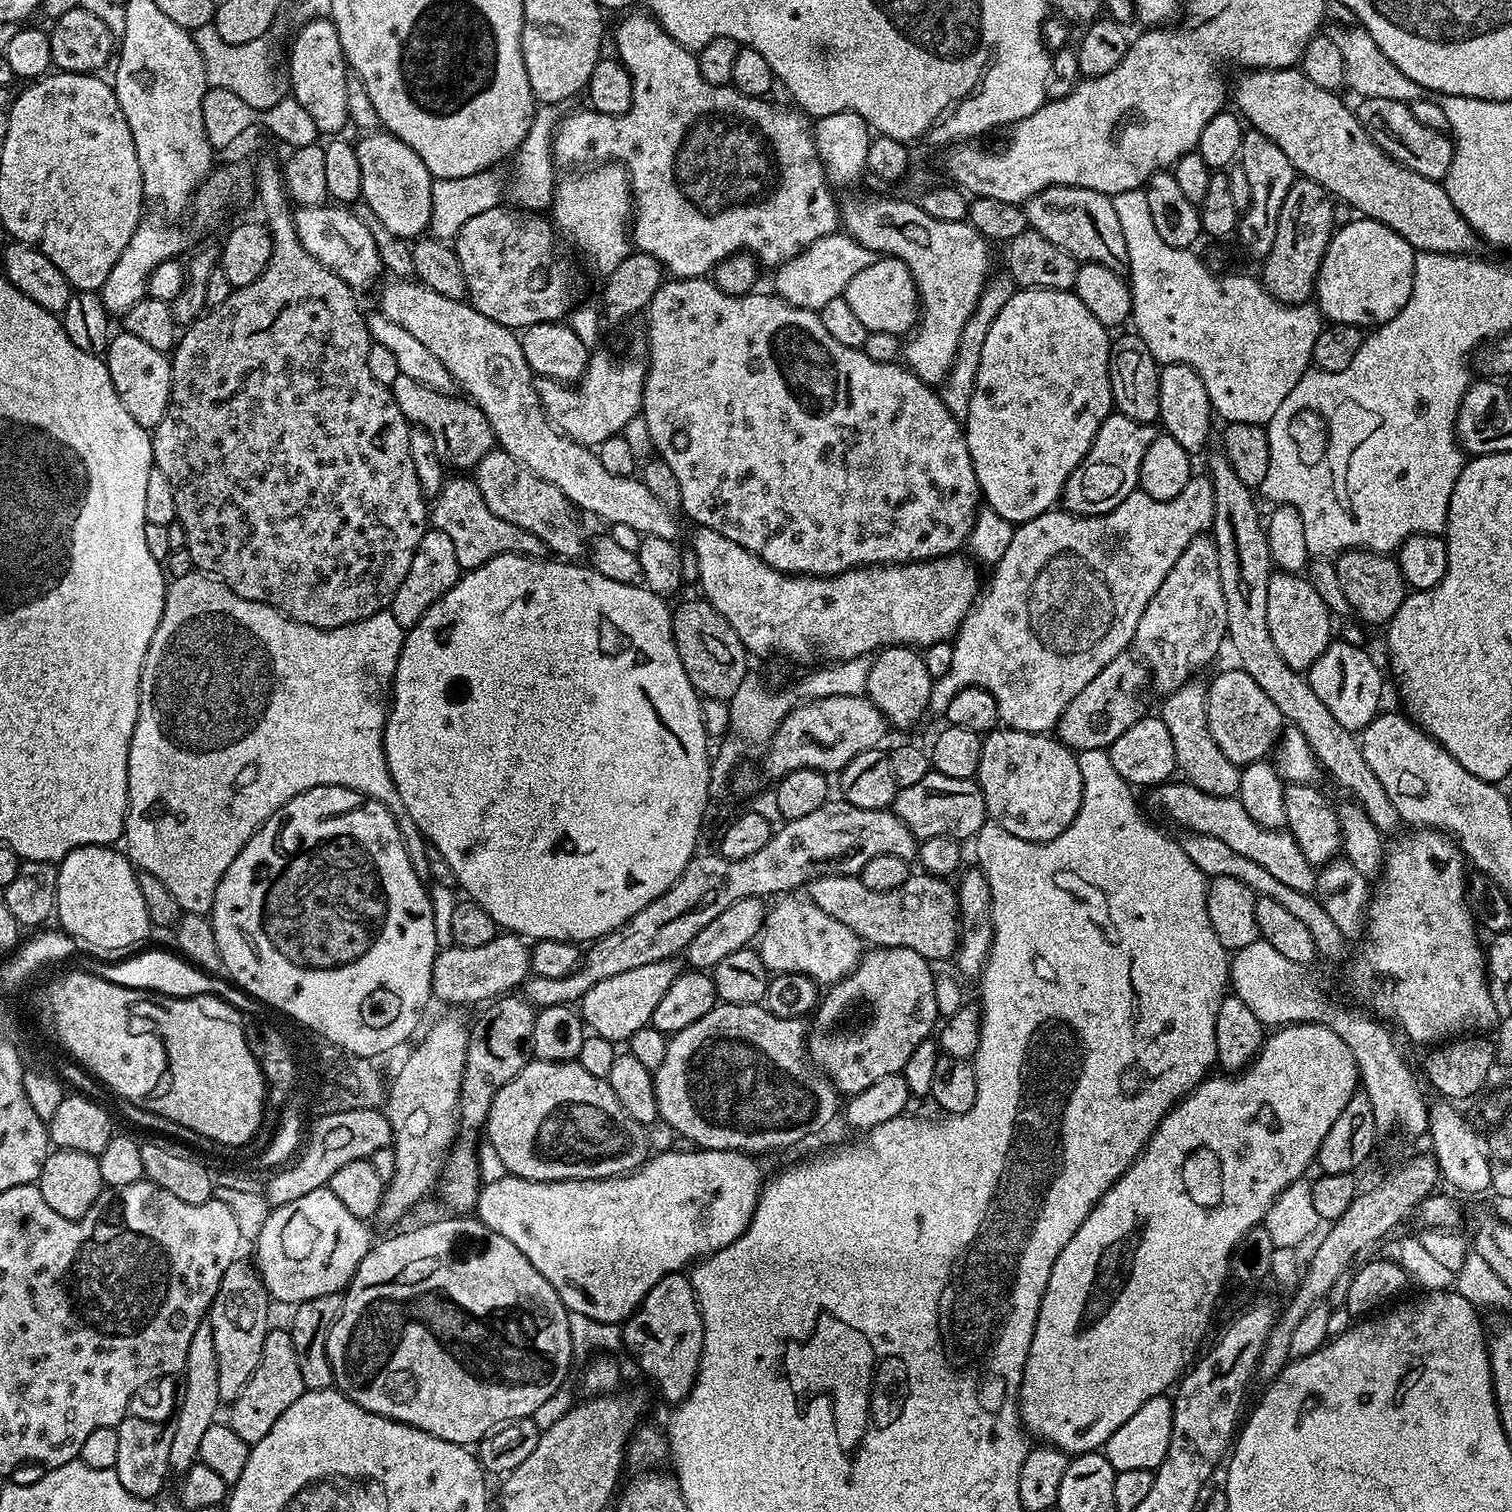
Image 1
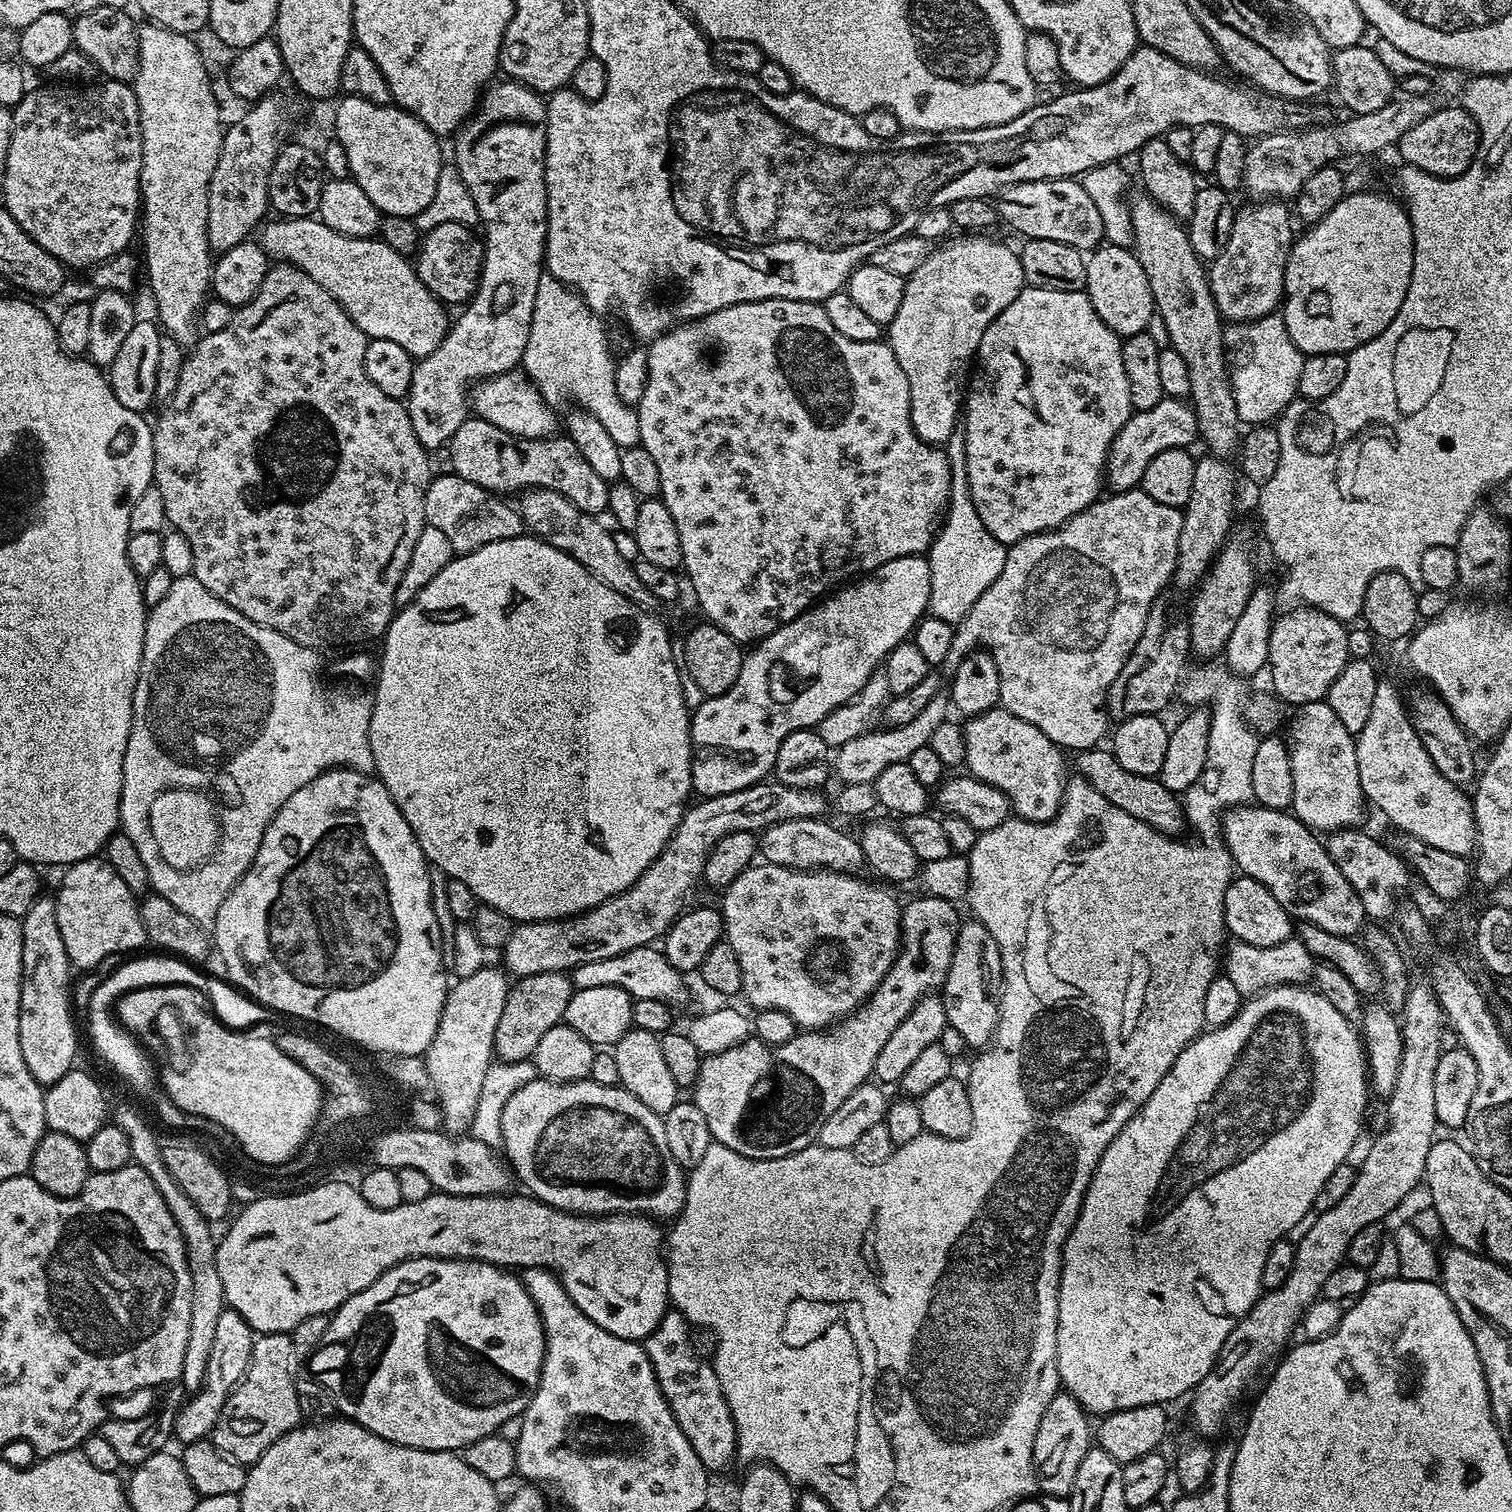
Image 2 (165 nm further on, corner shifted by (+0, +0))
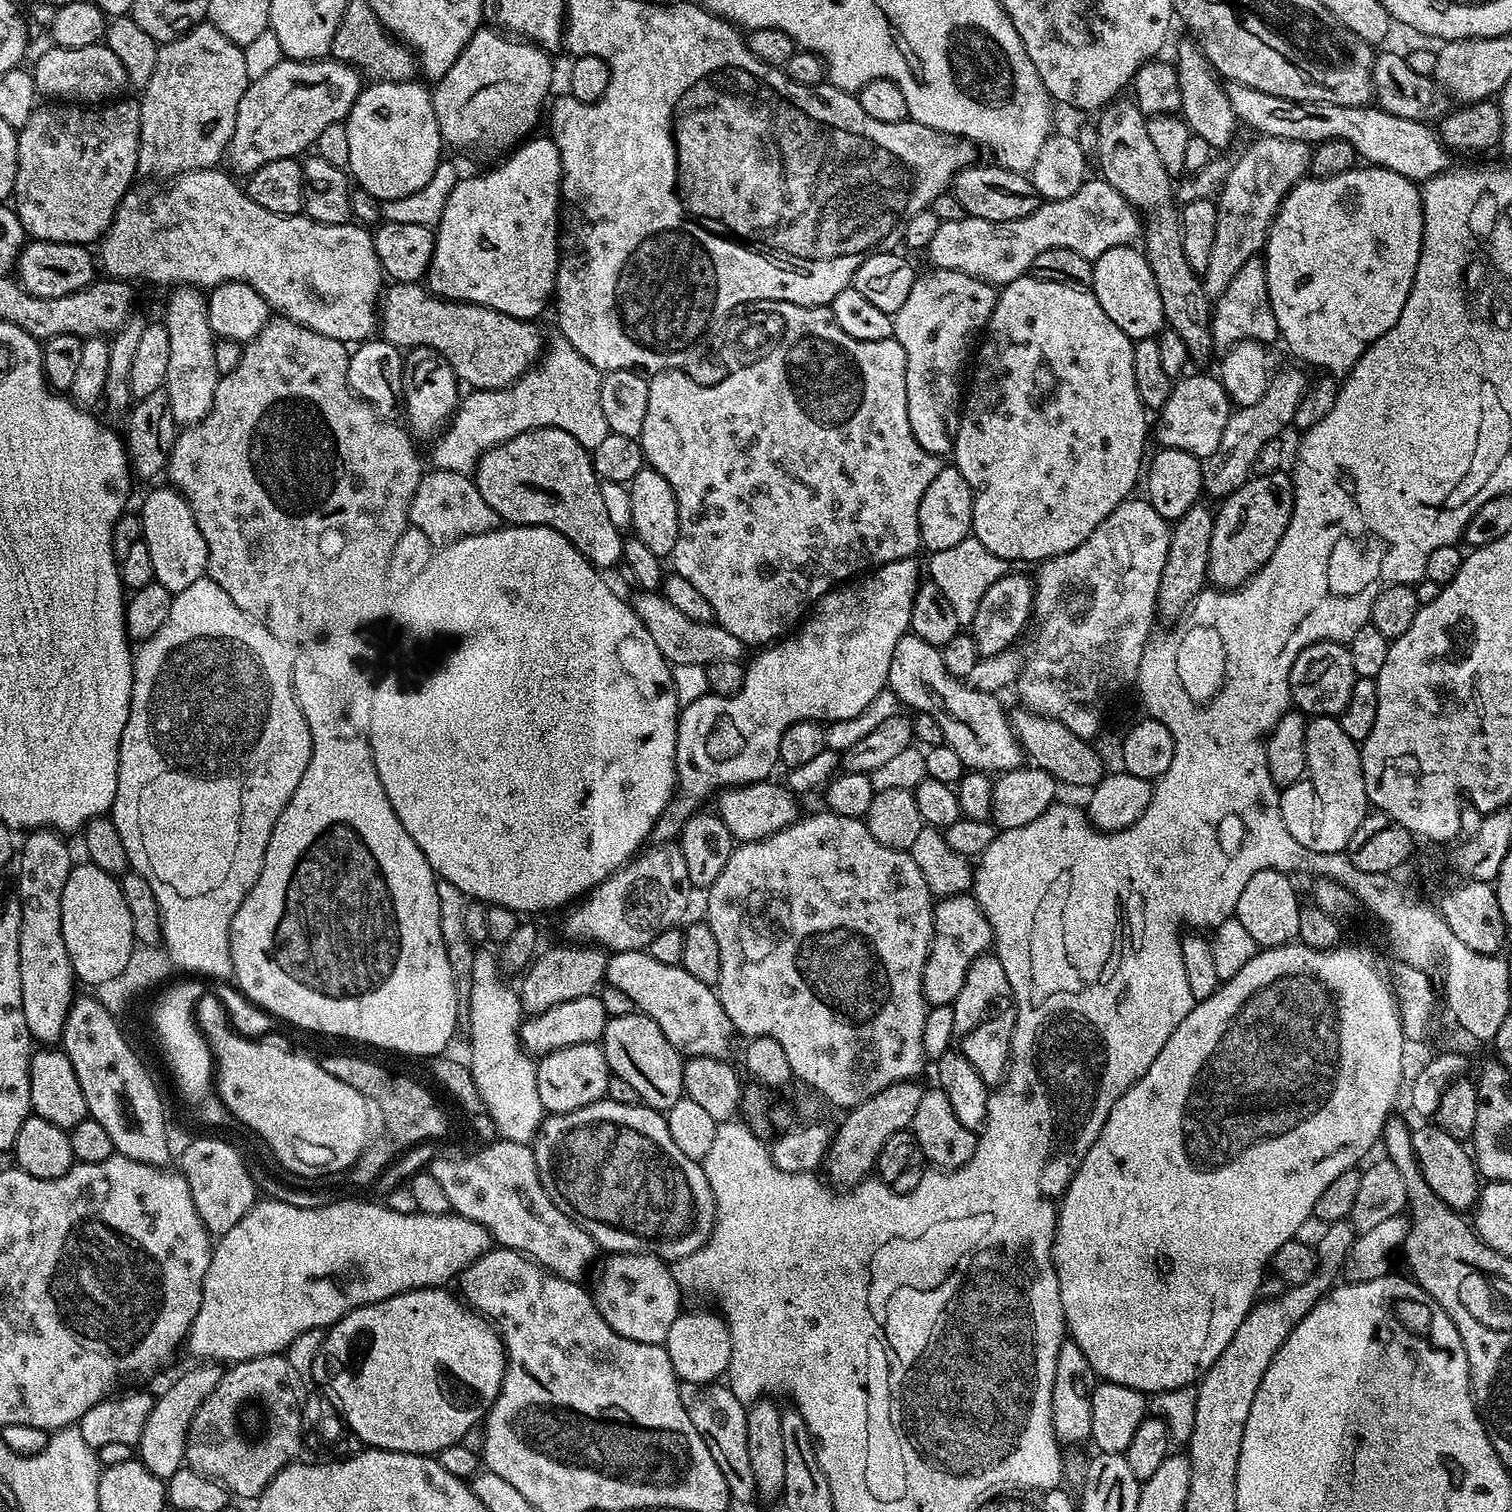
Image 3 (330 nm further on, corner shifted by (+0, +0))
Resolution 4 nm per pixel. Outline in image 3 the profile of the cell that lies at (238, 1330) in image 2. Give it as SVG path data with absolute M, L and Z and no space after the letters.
M200 1362L189 1372L184 1372L164 1393L159 1393L154 1402L154 1410L150 1410L150 1418L146 1420L146 1430L142 1430L142 1438L138 1445L138 1459L144 1463L146 1470L159 1480L167 1481L182 1467L186 1461L186 1438L190 1430L190 1422L194 1422L194 1414L210 1398L214 1386L218 1386L222 1368L216 1362Z

